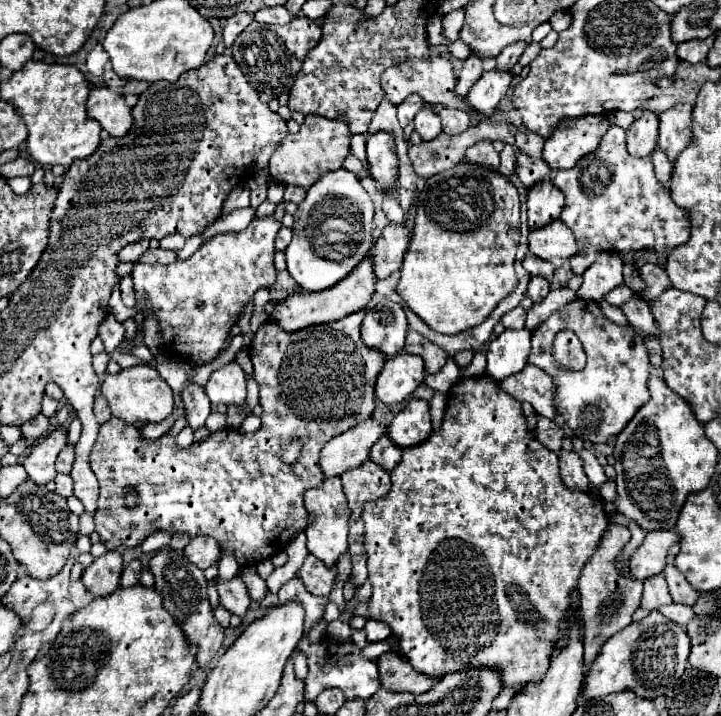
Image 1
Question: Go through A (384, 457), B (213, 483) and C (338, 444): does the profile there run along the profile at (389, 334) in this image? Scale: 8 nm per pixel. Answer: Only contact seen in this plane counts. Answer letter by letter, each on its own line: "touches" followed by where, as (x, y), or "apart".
A: apart
B: touches (363, 339)
C: apart

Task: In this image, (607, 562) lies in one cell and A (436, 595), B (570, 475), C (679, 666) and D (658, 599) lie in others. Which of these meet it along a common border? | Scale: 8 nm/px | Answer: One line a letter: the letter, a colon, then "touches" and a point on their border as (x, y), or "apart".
A: touches (591, 555)
B: apart
C: touches (607, 640)
D: touches (641, 594)

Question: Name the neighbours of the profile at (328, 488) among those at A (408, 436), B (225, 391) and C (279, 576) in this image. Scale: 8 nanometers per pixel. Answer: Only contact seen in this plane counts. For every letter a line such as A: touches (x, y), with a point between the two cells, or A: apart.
A: apart
B: apart
C: touches (306, 542)

